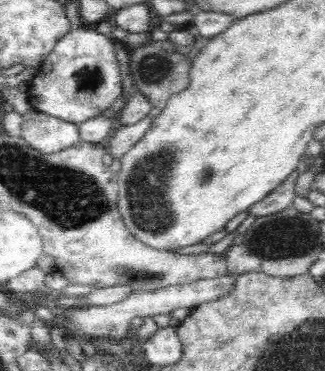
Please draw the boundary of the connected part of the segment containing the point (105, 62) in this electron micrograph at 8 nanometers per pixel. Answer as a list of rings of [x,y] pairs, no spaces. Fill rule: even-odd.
[[[70,30],[57,42],[54,51],[41,63],[36,75],[29,81],[26,92],[33,108],[75,125],[112,108],[112,104],[124,93],[113,42],[112,37],[95,30]]]

